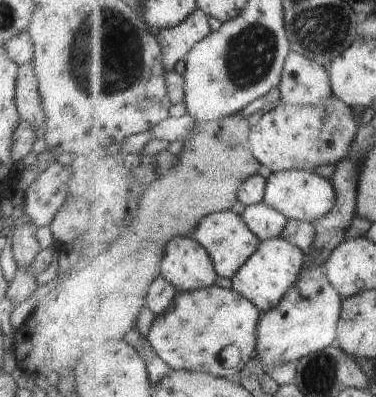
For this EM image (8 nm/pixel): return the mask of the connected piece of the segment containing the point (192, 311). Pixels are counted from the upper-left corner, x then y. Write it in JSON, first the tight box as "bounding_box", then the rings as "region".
{"bounding_box":[148,285,264,381],"region":[[[214,285],[192,292],[180,292],[172,308],[167,313],[158,315],[148,337],[161,359],[174,370],[201,371],[237,381],[256,353],[257,341],[260,340],[260,321],[263,316],[264,312],[260,306],[234,287],[227,289]]]}

